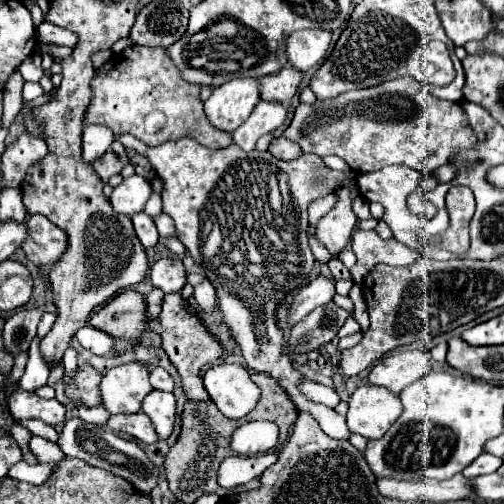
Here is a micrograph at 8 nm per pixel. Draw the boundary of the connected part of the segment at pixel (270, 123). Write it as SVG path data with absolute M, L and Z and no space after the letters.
M260 101L252 115L236 129L232 131L232 139L238 147L244 151L252 151L258 137L276 131L286 121L286 107L274 101Z

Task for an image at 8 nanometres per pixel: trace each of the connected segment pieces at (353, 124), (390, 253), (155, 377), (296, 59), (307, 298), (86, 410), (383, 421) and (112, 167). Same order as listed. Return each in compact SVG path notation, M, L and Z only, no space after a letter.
M398 77L374 87L346 91L334 99L326 99L326 101L316 99L312 105L300 103L296 107L292 123L282 135L298 143L304 153L316 153L318 157L338 155L356 173L370 173L386 165L406 165L416 169L422 175L428 175L440 165L450 163L450 159L458 151L474 145L474 133L470 131L470 127L466 127L466 123L468 121L462 107L450 101L436 99L420 81L412 77Z
M358 229L352 237L352 251L356 253L358 261L356 265L350 269L350 275L354 279L354 283L362 283L362 279L378 265L378 263L386 263L392 267L398 265L410 265L418 259L418 251L416 249L408 249L408 255L400 255L402 245L394 239L380 239L376 231L362 231Z
M154 367L154 369L152 369L152 373L150 373L150 383L152 383L152 387L158 389L158 391L172 391L172 389L174 389L172 377L170 377L168 371L162 369L162 367Z
M322 29L294 31L286 41L288 63L304 73L326 55L328 45L330 45L330 31Z
M318 275L312 283L308 283L306 287L302 287L298 291L298 295L294 297L290 309L288 309L288 323L296 325L298 321L302 321L314 307L326 305L332 301L334 297L334 283L322 275Z
M80 403L78 405L78 413L84 421L88 423L94 423L94 425L104 425L107 422L110 413L100 405L100 407L88 407L86 403Z
M362 385L348 399L346 421L352 433L366 439L380 439L400 413L402 403L394 393L376 385Z
M110 149L110 151L106 151L98 161L94 161L92 167L94 167L94 171L100 175L100 179L106 183L112 175L118 175L118 173L122 171L124 163L122 163L122 161L118 159L118 155Z

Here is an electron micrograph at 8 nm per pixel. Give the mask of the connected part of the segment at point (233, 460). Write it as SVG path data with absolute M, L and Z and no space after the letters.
M264 453L256 457L230 456L222 462L218 470L218 483L226 489L244 485L260 477L274 461L276 461L274 453Z

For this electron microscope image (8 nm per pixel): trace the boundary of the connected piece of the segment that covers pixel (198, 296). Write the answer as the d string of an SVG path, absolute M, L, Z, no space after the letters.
M206 277L194 287L194 301L202 311L212 311L216 307L216 291Z

